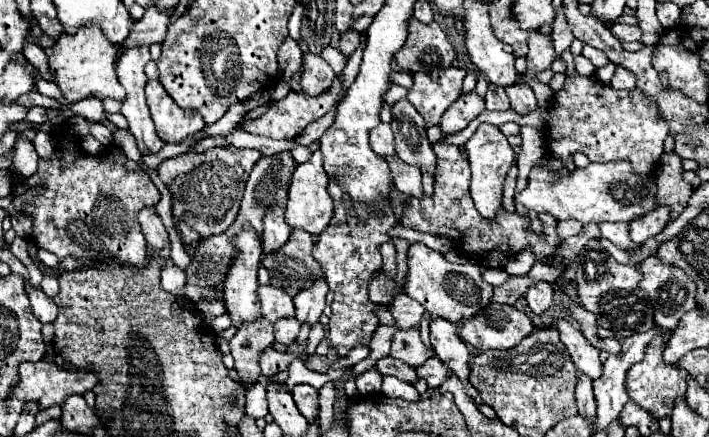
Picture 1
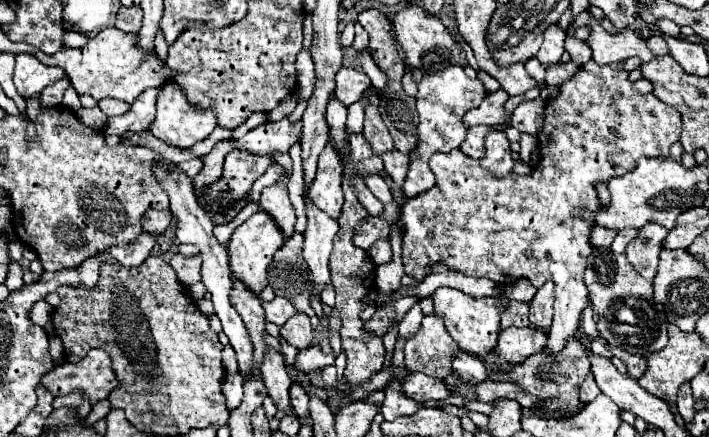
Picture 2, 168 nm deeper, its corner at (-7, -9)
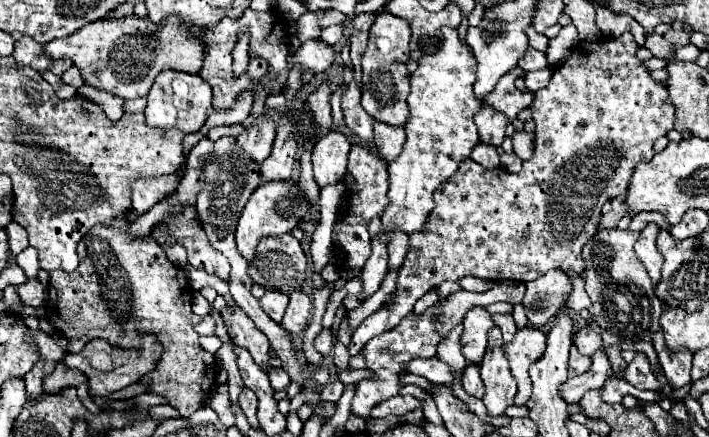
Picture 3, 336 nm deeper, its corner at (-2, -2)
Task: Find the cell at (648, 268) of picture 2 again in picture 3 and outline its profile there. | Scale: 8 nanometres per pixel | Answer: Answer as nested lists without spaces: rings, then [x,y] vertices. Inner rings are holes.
[[[647,223],[647,227],[641,231],[637,243],[635,243],[635,253],[639,257],[639,261],[645,265],[649,277],[653,283],[659,283],[659,275],[661,275],[661,265],[663,265],[663,257],[659,255],[655,241],[659,235],[659,225],[657,223]]]

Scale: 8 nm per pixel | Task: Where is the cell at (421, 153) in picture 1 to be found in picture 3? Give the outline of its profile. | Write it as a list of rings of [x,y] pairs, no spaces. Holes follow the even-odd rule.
[[[389,11],[375,13],[373,25],[369,29],[367,51],[363,53],[363,109],[375,119],[391,127],[403,127],[409,119],[407,95],[409,95],[409,71],[405,61],[409,59],[409,23],[401,17],[391,15]]]

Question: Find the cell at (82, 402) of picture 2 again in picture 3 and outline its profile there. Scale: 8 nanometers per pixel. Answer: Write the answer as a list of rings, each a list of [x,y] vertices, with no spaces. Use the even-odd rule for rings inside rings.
[[[59,363],[59,367],[51,375],[47,375],[47,379],[43,379],[43,389],[45,393],[57,393],[57,391],[63,391],[65,387],[77,387],[79,383],[87,383],[87,377]]]

